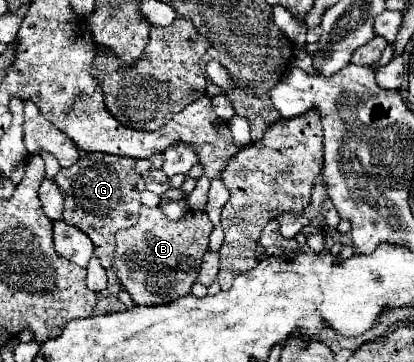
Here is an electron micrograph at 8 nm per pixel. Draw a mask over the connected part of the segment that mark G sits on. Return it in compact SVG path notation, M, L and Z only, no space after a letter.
M86 153L72 167L60 169L54 179L66 199L64 221L80 227L80 231L92 239L94 255L100 259L104 269L110 269L114 263L114 235L120 229L132 227L140 215L140 193L144 191L144 179L134 171L134 163L136 159L128 157Z

